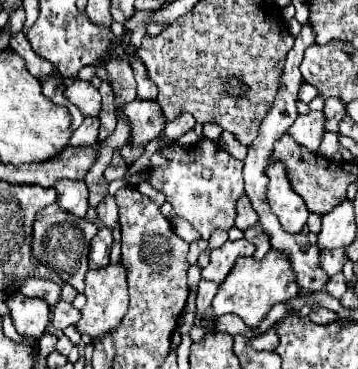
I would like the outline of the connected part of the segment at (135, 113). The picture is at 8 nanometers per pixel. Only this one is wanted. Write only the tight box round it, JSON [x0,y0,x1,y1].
[126,99,166,147]

